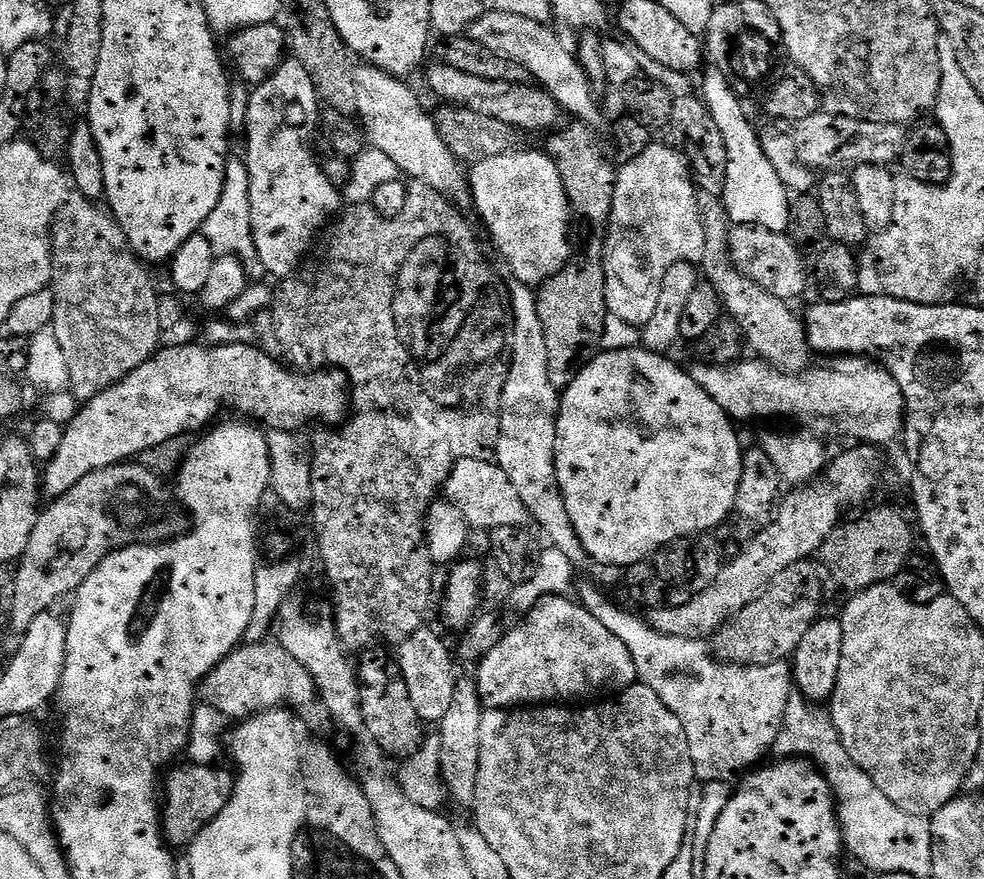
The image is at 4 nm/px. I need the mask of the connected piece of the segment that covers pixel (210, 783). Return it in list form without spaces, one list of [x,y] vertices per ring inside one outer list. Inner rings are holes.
[[[193,762],[185,765],[185,768],[171,769],[173,772],[168,776],[166,792],[164,794],[163,791],[162,794],[162,826],[167,841],[174,846],[191,845],[203,828],[228,805],[228,798],[232,795],[234,787],[231,784],[224,784],[220,776],[212,776],[212,766]]]

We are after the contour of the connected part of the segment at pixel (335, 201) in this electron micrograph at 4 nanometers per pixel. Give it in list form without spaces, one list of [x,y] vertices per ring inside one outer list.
[[[296,58],[285,59],[251,92],[246,163],[252,243],[256,246],[256,259],[267,275],[292,278],[297,275],[300,259],[307,254],[312,239],[320,231],[323,233],[329,221],[341,211],[341,189],[329,178],[325,165],[316,161],[312,149],[316,128],[318,132],[322,124],[322,99],[310,74]]]

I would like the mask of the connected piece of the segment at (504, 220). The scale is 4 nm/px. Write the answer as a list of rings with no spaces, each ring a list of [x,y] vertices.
[[[511,150],[498,157],[486,158],[484,161],[473,163],[470,168],[470,196],[474,201],[476,200],[476,208],[480,211],[481,216],[484,218],[485,224],[489,230],[492,231],[492,236],[496,239],[496,244],[500,247],[502,255],[508,259],[508,264],[512,267],[512,272],[516,275],[515,279],[521,284],[529,286],[540,286],[545,281],[551,279],[553,275],[563,271],[565,265],[573,259],[572,253],[572,240],[568,235],[572,232],[572,220],[574,221],[574,205],[568,200],[566,186],[562,180],[562,174],[558,170],[558,166],[552,161],[552,157],[540,152],[518,152],[518,150]]]

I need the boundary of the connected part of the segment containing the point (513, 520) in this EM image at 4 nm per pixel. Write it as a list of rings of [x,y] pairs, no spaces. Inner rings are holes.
[[[464,458],[453,468],[444,487],[449,503],[456,505],[469,527],[495,532],[499,528],[526,528],[532,519],[518,490],[499,464],[493,461]]]

